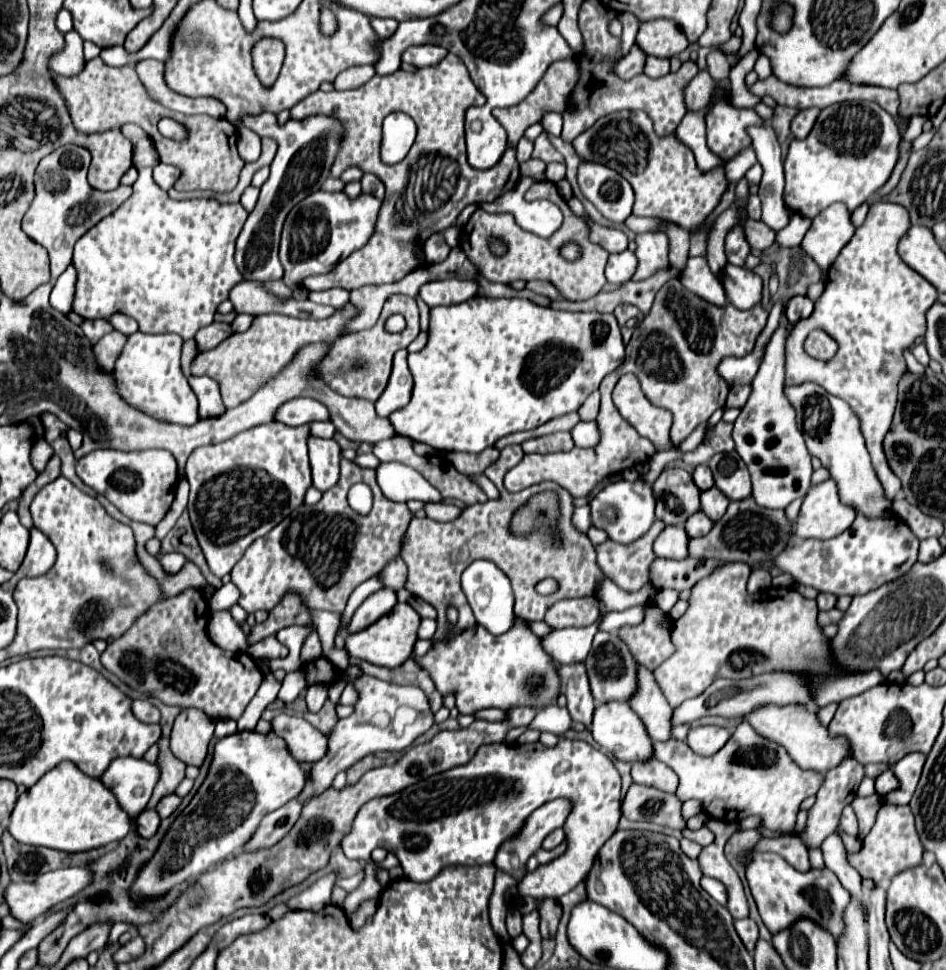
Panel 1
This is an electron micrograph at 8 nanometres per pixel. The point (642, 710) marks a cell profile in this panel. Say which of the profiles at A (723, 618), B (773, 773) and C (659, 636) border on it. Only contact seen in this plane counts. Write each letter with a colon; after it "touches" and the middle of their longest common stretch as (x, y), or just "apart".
A: touches (661, 690)
B: touches (662, 740)
C: touches (643, 665)

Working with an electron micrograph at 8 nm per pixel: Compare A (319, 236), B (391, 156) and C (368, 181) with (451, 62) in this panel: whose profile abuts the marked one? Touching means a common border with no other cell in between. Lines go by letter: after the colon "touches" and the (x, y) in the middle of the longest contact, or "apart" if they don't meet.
A: touches (351, 252)
B: touches (415, 136)
C: touches (380, 180)

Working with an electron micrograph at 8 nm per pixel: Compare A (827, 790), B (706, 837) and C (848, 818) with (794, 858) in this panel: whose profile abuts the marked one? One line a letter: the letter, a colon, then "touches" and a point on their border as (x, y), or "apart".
A: touches (803, 842)
B: apart
C: apart

